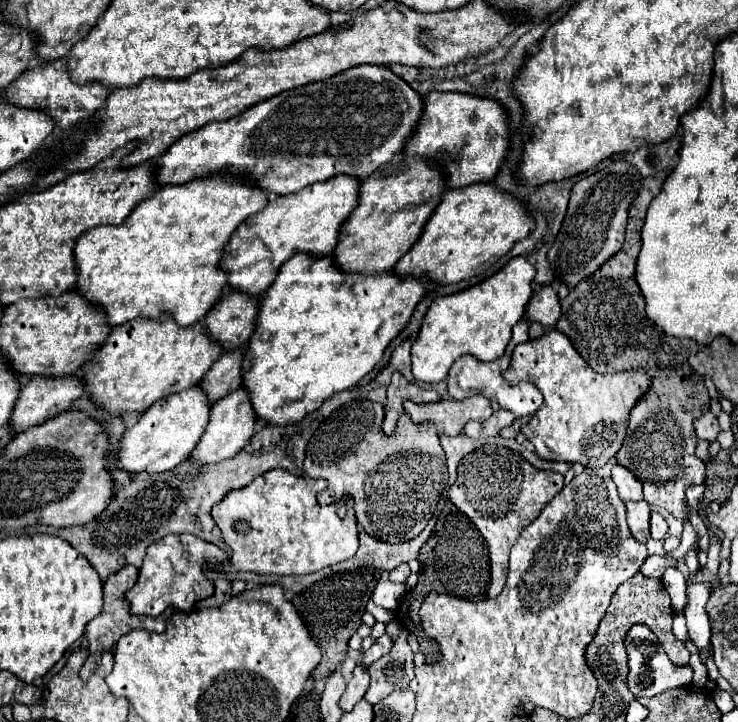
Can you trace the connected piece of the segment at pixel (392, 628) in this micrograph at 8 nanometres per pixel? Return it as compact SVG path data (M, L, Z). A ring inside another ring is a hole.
M390 622L386 632L394 638L394 646L388 656L382 656L368 668L370 688L364 694L364 700L370 704L384 700L396 688L406 688L414 678L414 654L406 642L408 632L400 628L398 622Z

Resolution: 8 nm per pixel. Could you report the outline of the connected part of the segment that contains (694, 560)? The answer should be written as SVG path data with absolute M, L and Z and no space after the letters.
M695 547L691 549L690 552L687 553L686 555L686 566L688 568L689 578L690 578L690 583L688 584L688 586L692 586L692 584L696 582L695 576L698 569L700 568L697 554L698 554L698 548Z

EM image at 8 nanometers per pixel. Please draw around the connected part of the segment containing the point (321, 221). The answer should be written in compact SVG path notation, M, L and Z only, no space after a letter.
M336 176L336 180L316 182L292 196L276 196L264 210L248 216L224 246L224 256L218 264L228 274L228 286L250 296L260 296L272 282L272 276L276 276L276 268L280 268L284 260L290 260L290 256L298 252L312 258L332 254L342 220L356 208L358 186L358 180Z

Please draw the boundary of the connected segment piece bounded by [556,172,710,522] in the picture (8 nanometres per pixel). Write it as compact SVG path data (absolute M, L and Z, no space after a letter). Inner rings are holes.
M668 172L648 176L640 182L638 196L628 210L624 246L608 262L604 262L600 270L584 278L568 292L562 300L562 316L556 328L572 340L582 358L600 374L640 370L640 364L652 366L648 368L652 384L630 412L626 438L616 454L616 460L640 478L644 484L644 500L650 506L662 508L686 522L684 490L690 484L704 482L704 462L700 462L694 454L698 438L694 434L692 420L710 410L710 396L702 376L698 376L688 364L688 358L698 352L698 344L694 340L666 336L666 332L646 316L646 302L634 276L636 256L642 248L640 230L646 208L660 192L666 174Z

